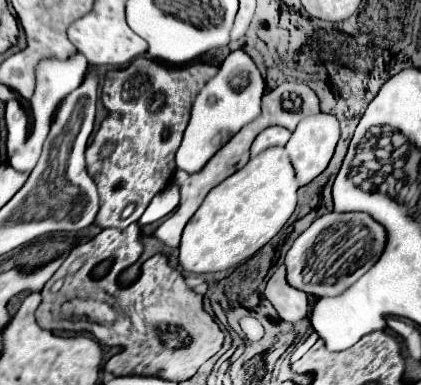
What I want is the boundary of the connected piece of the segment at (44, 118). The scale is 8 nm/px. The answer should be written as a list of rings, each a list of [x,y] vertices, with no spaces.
[[[79,51],[75,55],[71,55],[69,59],[61,61],[61,59],[41,59],[39,67],[35,71],[37,77],[37,85],[35,85],[35,93],[31,97],[31,113],[33,113],[33,135],[37,139],[37,145],[43,145],[43,137],[49,133],[49,125],[53,121],[53,115],[57,111],[57,105],[73,91],[79,87],[79,83],[83,81],[87,73],[87,59],[85,55],[81,55]]]

